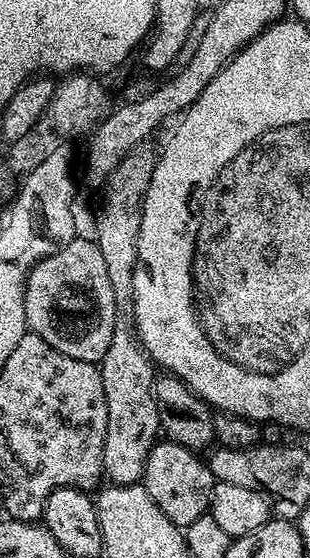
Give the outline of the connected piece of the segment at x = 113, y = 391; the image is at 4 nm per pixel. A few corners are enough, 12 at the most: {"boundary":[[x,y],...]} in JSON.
{"boundary":[[157,147],[108,177],[94,241],[116,301],[98,363],[104,472],[135,486],[161,433],[134,325],[134,268]]}

